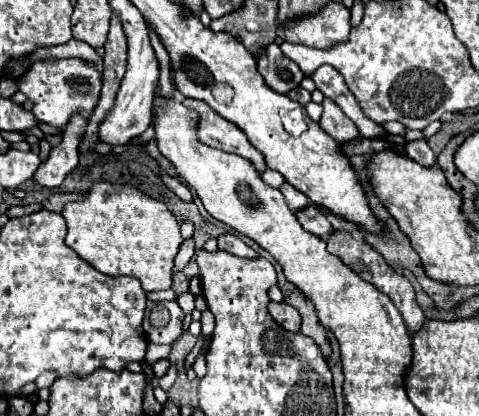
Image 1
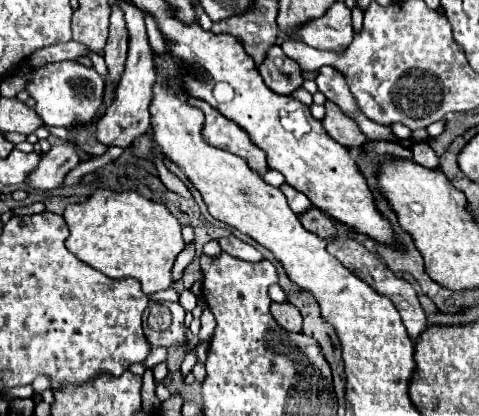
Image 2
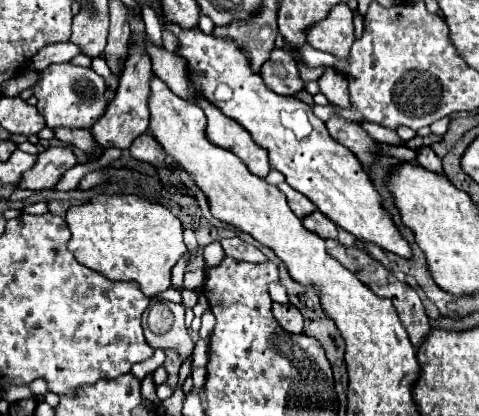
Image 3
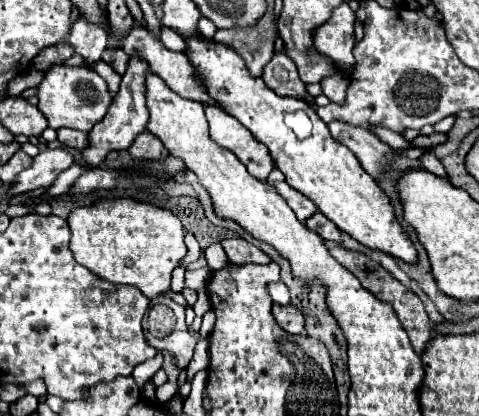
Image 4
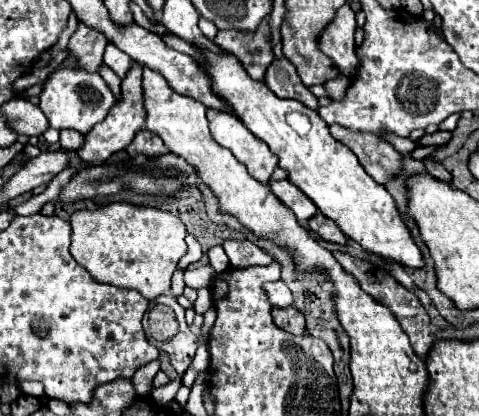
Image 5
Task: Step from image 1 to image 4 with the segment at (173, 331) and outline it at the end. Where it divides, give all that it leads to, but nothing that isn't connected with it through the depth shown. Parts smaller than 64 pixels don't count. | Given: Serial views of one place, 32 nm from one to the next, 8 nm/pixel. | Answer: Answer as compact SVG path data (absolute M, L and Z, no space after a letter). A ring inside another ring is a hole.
M158 296L156 302L166 304L166 306L172 308L172 312L176 314L176 330L174 330L170 336L162 338L162 340L158 340L158 338L154 338L152 334L146 332L146 340L148 340L148 344L154 346L156 350L168 350L168 352L174 356L174 362L176 362L178 370L184 370L184 368L190 364L190 360L192 360L194 346L196 346L198 340L191 334L189 327L186 326L186 322L184 322L184 308L182 308L182 306L178 306L178 304L176 304L174 300L170 300L168 296Z

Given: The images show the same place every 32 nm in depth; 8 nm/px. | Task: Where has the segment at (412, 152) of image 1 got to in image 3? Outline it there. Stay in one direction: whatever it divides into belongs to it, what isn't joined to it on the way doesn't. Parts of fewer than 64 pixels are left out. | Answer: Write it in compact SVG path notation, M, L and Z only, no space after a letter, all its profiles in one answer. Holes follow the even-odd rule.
M420 148L416 160L418 160L418 164L424 166L426 170L432 170L432 172L444 172L444 170L442 170L442 164L440 164L440 158L432 152L432 148Z

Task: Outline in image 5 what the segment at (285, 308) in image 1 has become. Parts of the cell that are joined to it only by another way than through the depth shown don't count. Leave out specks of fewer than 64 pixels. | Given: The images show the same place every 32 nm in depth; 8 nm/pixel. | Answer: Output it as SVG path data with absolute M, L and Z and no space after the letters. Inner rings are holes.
M286 306L286 308L272 308L272 318L274 324L290 334L304 334L306 332L306 322L304 322L304 314L300 310L296 310L294 306Z

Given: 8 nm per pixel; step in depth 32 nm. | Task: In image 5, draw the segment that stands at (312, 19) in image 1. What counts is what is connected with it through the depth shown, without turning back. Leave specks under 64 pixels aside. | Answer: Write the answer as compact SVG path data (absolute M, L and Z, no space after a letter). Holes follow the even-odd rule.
M348 4L338 10L336 18L328 24L322 38L318 40L320 50L330 56L340 72L346 78L356 76L356 68L360 66L360 60L356 60L356 44L354 44L354 32L356 32L356 16Z

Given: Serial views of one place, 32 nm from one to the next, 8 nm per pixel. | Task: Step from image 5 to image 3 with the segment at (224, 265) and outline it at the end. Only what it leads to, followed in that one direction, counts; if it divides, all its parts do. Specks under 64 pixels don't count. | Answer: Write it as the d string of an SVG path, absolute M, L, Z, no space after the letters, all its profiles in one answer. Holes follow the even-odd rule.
M212 242L212 244L208 244L206 248L204 248L204 260L206 260L206 266L218 266L218 264L222 264L222 260L224 260L224 250L222 250L222 246L220 246L220 242Z

